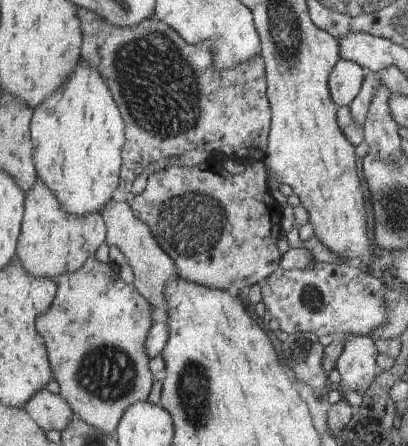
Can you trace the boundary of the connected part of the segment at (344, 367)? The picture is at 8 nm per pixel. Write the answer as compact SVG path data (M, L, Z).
M349 334L345 338L345 346L337 363L337 371L341 376L340 385L344 389L362 393L381 373L376 363L378 347L372 335Z

